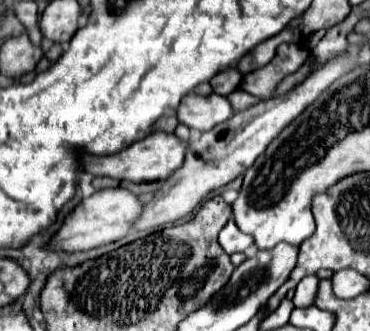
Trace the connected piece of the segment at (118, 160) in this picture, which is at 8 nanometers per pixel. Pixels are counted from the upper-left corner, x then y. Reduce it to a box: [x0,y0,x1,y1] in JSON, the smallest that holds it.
[83,131,187,183]

